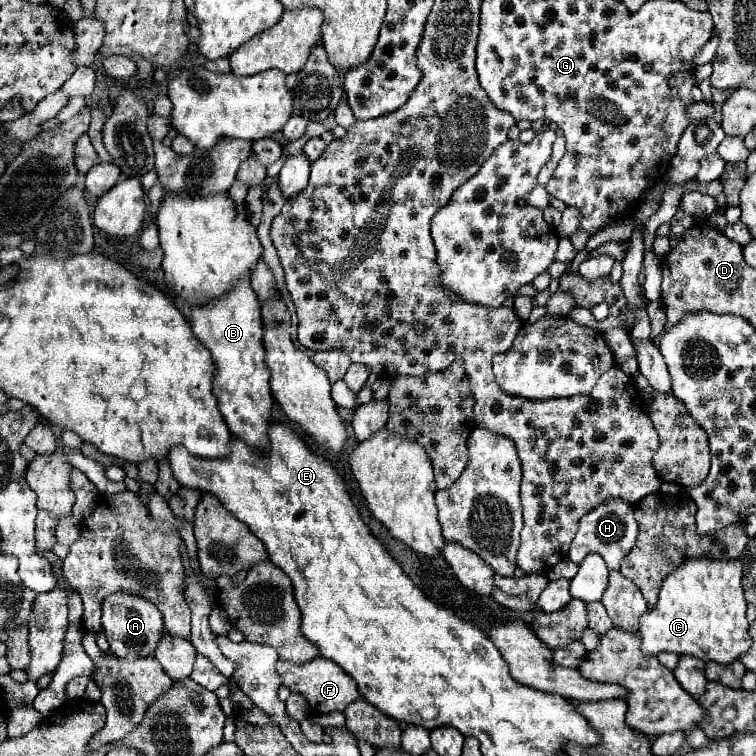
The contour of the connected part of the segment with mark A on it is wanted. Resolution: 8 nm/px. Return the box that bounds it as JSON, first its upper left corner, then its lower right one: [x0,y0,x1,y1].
[102,592,164,660]

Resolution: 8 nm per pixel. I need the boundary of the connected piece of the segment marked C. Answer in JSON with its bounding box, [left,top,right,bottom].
[640,558,750,664]

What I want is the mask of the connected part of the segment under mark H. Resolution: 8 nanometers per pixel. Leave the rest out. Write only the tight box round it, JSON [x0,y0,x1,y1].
[570,500,638,570]

